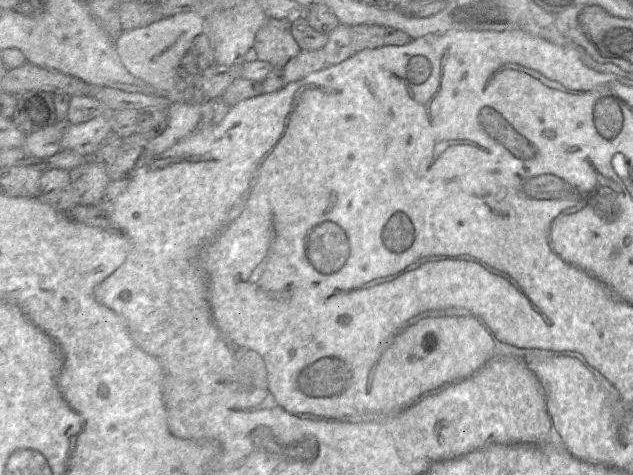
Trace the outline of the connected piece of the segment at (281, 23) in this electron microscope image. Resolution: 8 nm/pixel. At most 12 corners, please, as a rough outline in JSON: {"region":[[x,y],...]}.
{"region":[[268,18],[253,49],[259,61],[283,69],[302,51],[291,21]]}

